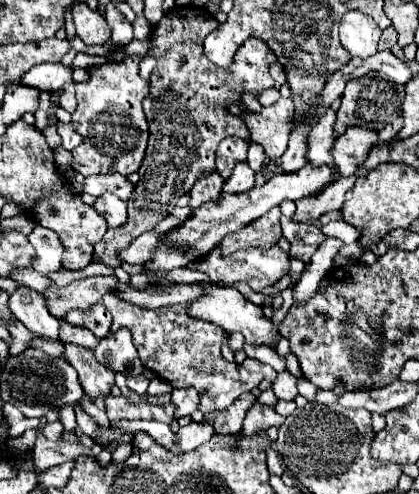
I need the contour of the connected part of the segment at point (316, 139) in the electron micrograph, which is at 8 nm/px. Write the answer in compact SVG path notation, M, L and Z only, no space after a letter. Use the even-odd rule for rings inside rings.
M328 109L324 115L320 115L316 119L316 123L314 123L312 131L310 131L310 141L308 141L308 161L312 161L312 163L332 163L332 167L336 167L334 159L330 155L330 147L334 143L334 129L332 129L334 119L336 119L336 113L332 109Z

